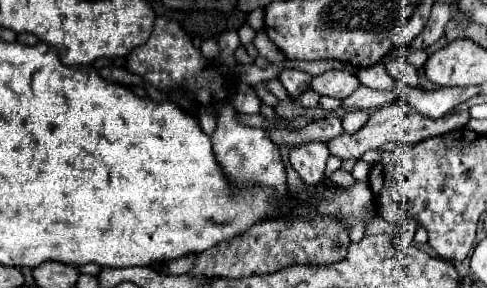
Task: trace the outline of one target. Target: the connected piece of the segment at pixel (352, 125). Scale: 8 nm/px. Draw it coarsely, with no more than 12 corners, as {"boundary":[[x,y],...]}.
{"boundary":[[364,110],[348,112],[342,118],[344,132],[354,134],[368,122]]}

